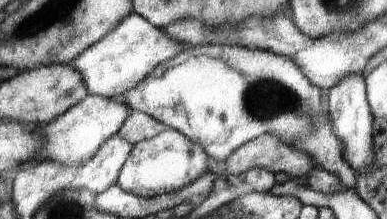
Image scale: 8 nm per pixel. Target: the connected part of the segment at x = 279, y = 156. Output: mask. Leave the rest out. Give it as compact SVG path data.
M264 134L259 138L254 138L250 142L246 142L234 151L230 158L219 162L214 158L207 159L207 169L217 176L231 176L246 174L252 168L264 168L271 171L273 174L286 173L289 179L301 179L316 166L313 165L311 157L305 152L292 149L289 144L284 143L272 134Z

